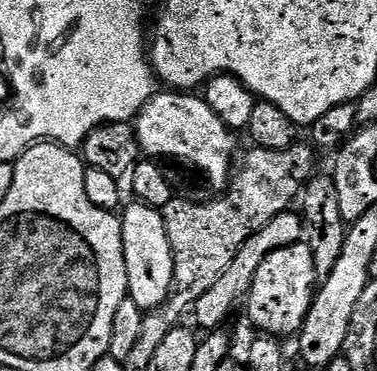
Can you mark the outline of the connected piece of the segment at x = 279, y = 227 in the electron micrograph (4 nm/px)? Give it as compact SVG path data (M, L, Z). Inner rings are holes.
M288 210L283 215L277 215L272 221L268 221L268 225L264 225L264 229L260 229L260 233L256 233L245 245L238 251L237 257L232 260L230 267L218 279L210 291L204 293L202 297L195 301L192 308L192 319L199 323L205 329L218 329L223 326L222 322L226 319L226 314L234 307L237 301L238 286L248 285L254 280L256 269L260 269L260 265L264 261L264 257L268 257L268 253L272 253L276 249L284 249L288 245L299 242L303 238L302 233L302 217L301 214Z

